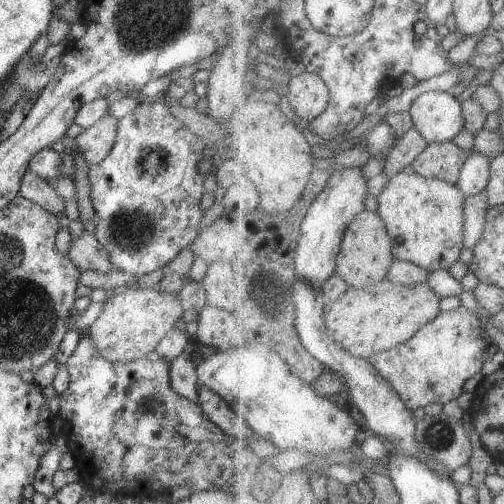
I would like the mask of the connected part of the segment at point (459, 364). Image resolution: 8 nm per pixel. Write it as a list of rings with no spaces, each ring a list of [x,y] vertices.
[[[460,306],[452,311],[442,311],[435,321],[423,326],[410,341],[375,354],[371,361],[394,383],[405,403],[418,410],[432,402],[444,405],[460,398],[466,382],[482,372],[484,356],[491,344],[492,338],[484,330],[476,312]]]

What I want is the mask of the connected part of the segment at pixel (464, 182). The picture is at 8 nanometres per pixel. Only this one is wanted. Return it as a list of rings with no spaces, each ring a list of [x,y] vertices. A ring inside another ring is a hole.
[[[472,152],[463,168],[461,181],[458,186],[472,196],[484,192],[491,183],[492,160],[481,152]]]

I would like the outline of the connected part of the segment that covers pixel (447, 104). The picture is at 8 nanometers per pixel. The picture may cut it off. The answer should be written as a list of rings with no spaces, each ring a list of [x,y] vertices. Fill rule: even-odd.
[[[432,90],[420,95],[410,113],[430,143],[452,141],[467,128],[462,100],[448,91]]]

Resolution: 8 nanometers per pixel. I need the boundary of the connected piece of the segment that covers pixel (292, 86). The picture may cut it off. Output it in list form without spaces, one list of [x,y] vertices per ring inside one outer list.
[[[304,71],[289,83],[289,107],[305,124],[324,114],[331,105],[331,88],[319,74]]]

